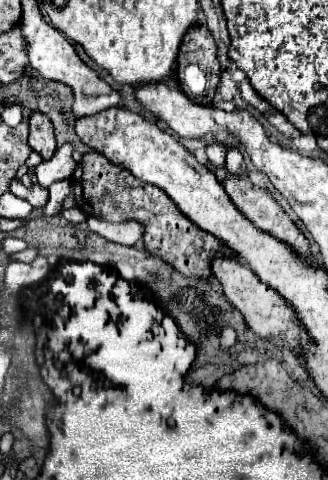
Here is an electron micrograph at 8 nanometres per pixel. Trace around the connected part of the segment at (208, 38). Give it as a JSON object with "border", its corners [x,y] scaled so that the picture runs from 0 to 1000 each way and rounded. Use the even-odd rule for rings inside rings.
{"border":[[[598,50],[561,71],[561,83],[555,83],[549,108],[543,108],[543,125],[585,125],[628,150],[634,175],[628,175],[622,196],[610,196],[598,204],[598,213],[646,217],[652,192],[671,171],[671,129],[665,129],[659,83],[646,79],[640,63],[622,50]]]}

